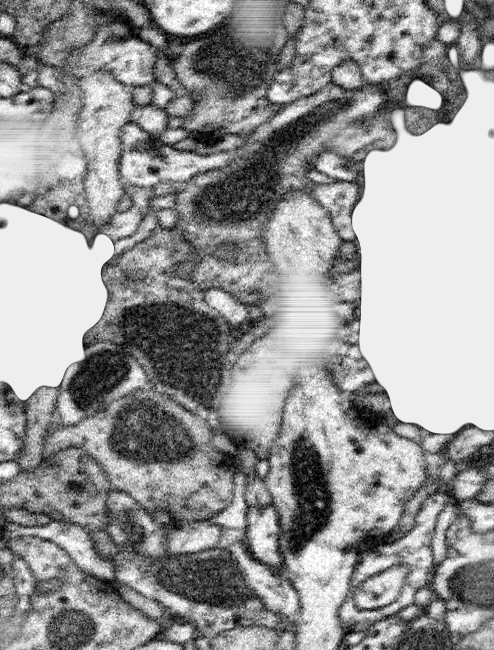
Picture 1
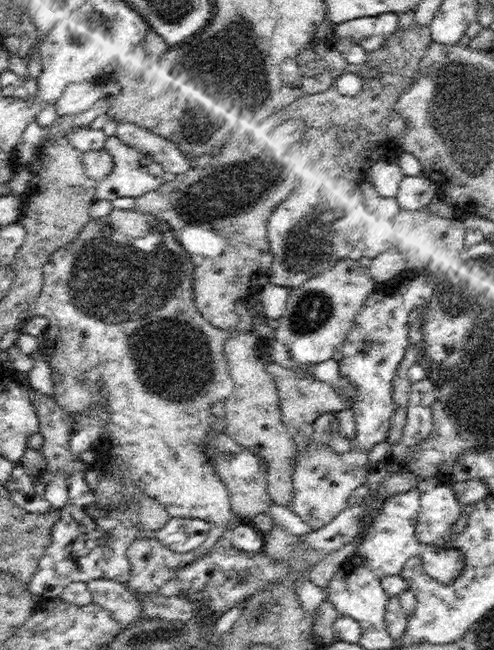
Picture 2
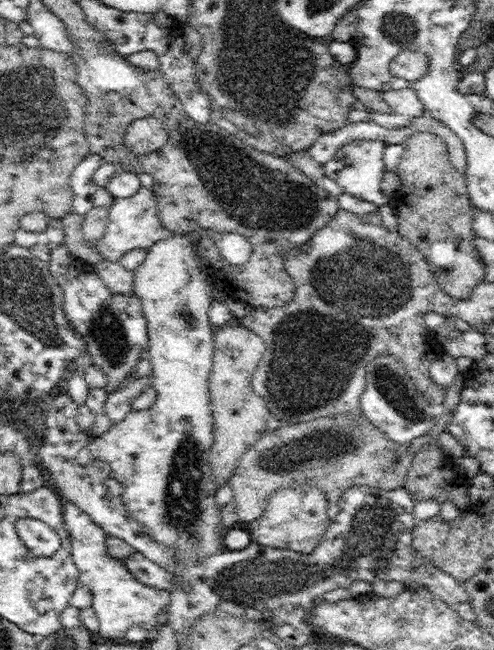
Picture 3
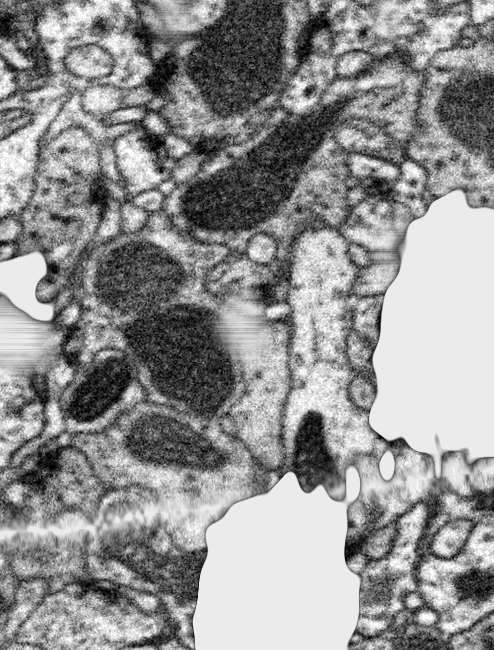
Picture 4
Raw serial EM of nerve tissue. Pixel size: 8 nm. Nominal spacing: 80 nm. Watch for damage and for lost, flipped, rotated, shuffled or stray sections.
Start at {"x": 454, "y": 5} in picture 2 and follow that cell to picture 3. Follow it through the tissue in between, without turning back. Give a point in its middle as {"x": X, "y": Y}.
{"x": 48, "y": 29}

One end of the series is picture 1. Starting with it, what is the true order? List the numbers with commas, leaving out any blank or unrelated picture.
1, 4, 3, 2

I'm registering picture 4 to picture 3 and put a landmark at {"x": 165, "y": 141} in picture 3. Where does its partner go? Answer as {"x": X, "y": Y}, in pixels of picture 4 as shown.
{"x": 334, "y": 140}

